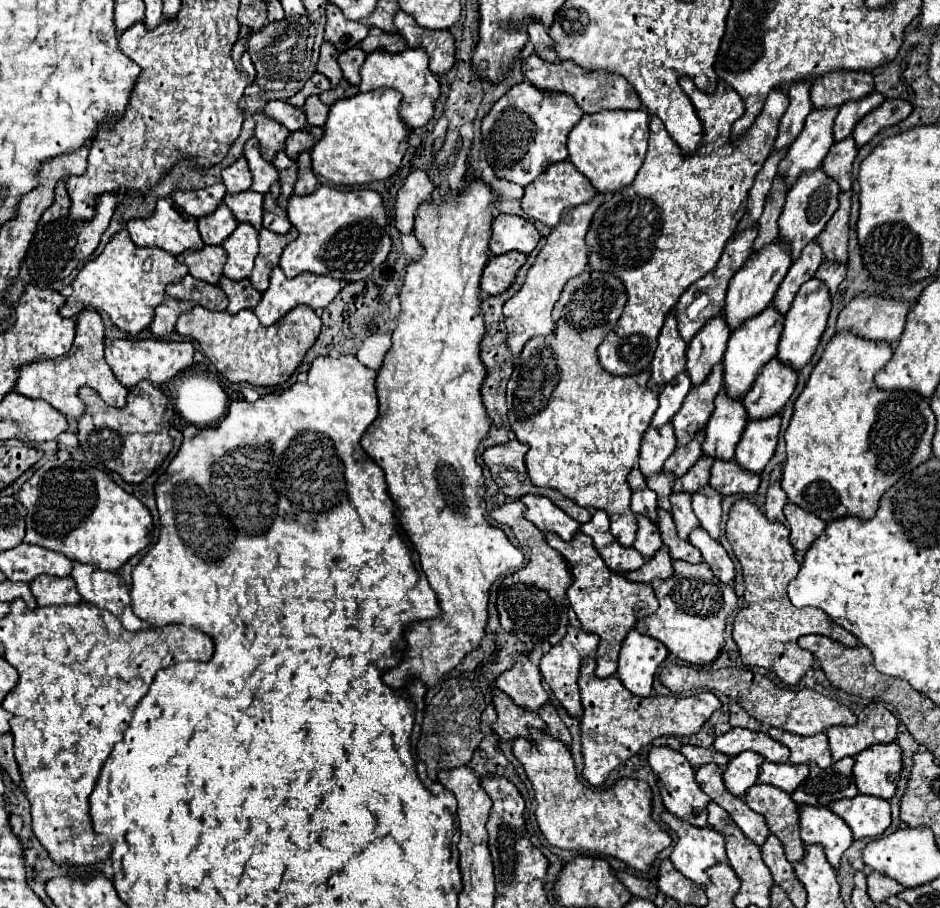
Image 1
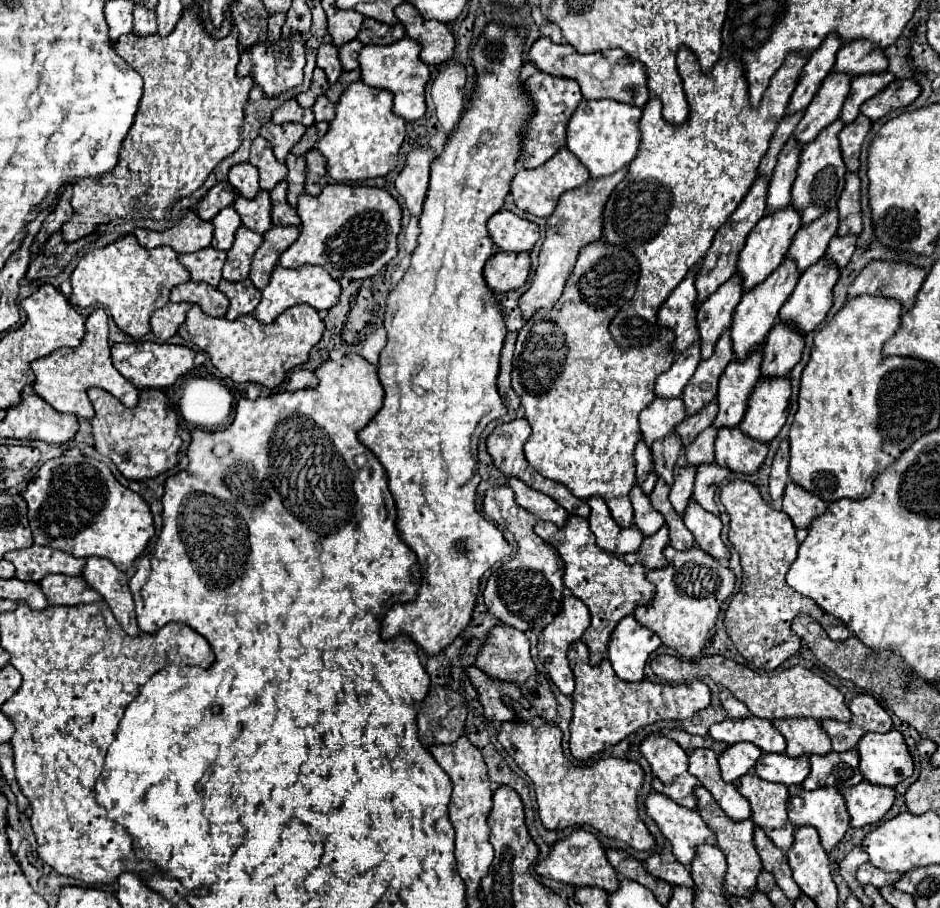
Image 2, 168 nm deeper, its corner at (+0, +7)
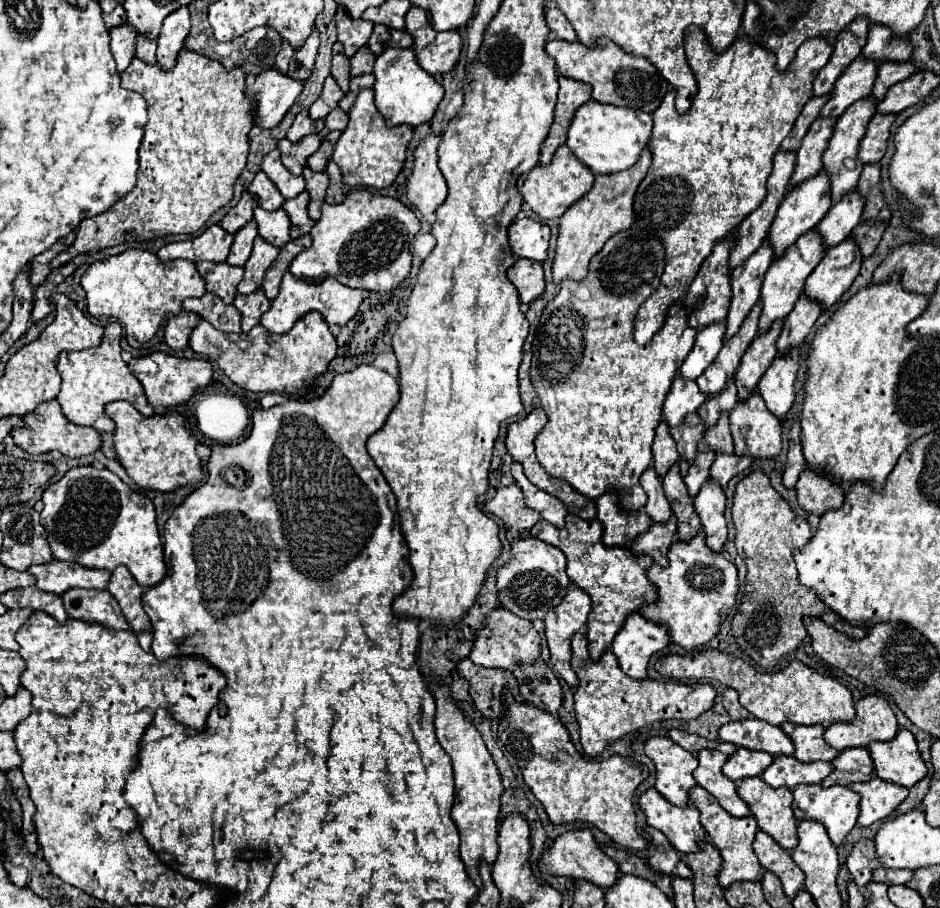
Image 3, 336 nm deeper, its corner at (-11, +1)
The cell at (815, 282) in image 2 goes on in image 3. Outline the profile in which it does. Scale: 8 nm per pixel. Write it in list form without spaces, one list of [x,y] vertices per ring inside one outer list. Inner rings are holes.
[[[846,237],[840,245],[826,249],[822,261],[806,279],[804,293],[824,307],[832,307],[840,299],[840,295],[852,285],[860,267],[860,247],[852,237]]]

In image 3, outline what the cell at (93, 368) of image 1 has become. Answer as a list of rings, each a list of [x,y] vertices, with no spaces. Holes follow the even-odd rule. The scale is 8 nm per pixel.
[[[110,323],[104,329],[104,339],[98,347],[62,352],[62,355],[58,356],[58,371],[62,375],[62,389],[58,395],[58,403],[62,407],[64,417],[70,423],[88,425],[88,427],[94,427],[96,431],[114,433],[116,425],[110,423],[108,415],[104,413],[104,407],[118,399],[124,399],[130,405],[134,405],[144,417],[154,415],[154,409],[148,405],[148,401],[144,397],[144,389],[142,389],[140,381],[136,381],[136,377],[130,373],[128,365],[120,357],[120,353],[122,353],[120,335],[122,335],[122,327],[118,323]]]

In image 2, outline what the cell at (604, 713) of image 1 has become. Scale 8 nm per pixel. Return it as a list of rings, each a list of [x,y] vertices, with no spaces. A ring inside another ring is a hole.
[[[577,641],[569,647],[569,663],[577,683],[571,697],[573,721],[571,721],[569,749],[577,761],[591,759],[593,755],[621,743],[637,729],[647,727],[651,723],[689,719],[697,711],[709,707],[711,703],[711,689],[703,681],[667,685],[667,683],[651,683],[649,679],[643,679],[637,683],[627,683],[615,675],[607,659],[603,659],[597,667],[591,667],[589,649],[583,641]]]

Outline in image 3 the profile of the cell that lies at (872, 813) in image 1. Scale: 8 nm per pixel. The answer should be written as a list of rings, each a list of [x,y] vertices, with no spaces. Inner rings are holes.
[[[872,777],[870,781],[852,785],[856,793],[860,793],[860,815],[858,825],[868,827],[874,821],[886,819],[908,795],[908,789],[902,785],[892,785],[888,781],[882,781],[878,777]]]

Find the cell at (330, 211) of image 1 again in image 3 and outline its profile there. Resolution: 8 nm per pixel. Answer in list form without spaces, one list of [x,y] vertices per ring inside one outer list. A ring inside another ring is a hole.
[[[356,189],[340,205],[322,205],[322,217],[310,229],[312,247],[302,251],[290,265],[290,273],[304,281],[334,277],[350,289],[390,293],[410,273],[410,241],[420,231],[416,215],[398,199]]]

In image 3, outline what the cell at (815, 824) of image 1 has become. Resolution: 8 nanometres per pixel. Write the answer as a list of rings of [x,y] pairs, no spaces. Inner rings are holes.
[[[798,785],[792,789],[794,793],[794,805],[792,805],[792,811],[794,811],[794,817],[798,821],[802,819],[814,819],[814,821],[820,821],[832,843],[838,847],[844,837],[852,831],[852,827],[856,825],[856,819],[858,819],[858,801],[860,801],[860,795],[854,793],[850,787],[840,787],[840,785],[834,785],[834,787],[822,787],[822,785]]]

